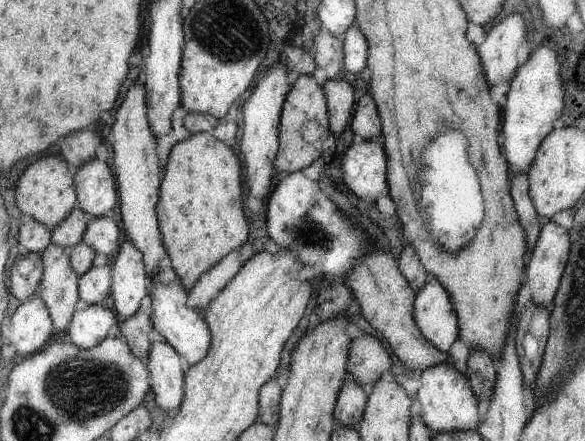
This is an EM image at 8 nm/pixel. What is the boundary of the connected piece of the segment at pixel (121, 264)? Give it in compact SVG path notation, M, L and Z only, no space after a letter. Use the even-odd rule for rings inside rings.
M129 239L125 240L112 265L110 294L117 315L122 321L137 314L141 309L141 299L149 293L151 281L147 279L147 268L143 253Z

